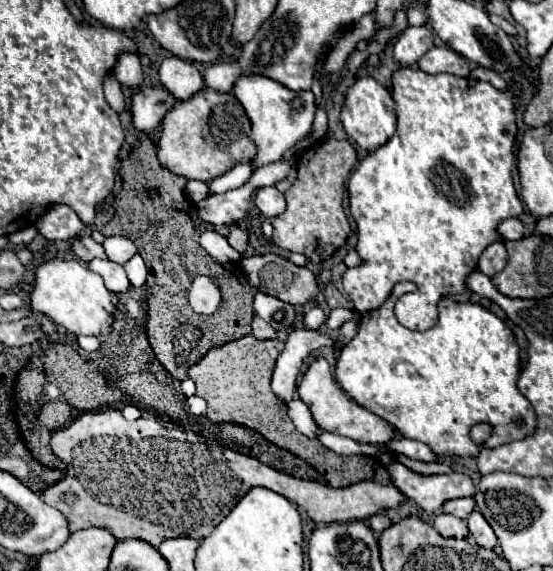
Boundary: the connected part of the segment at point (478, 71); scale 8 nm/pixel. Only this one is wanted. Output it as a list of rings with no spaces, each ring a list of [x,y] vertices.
[[[481,66],[474,68],[469,76],[471,79],[478,79],[484,82],[490,82],[495,88],[502,90],[507,86],[507,82],[501,77],[500,74]]]

